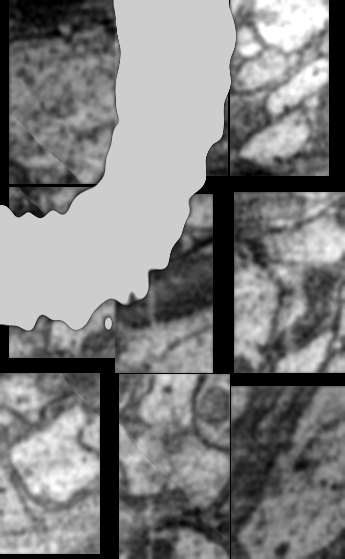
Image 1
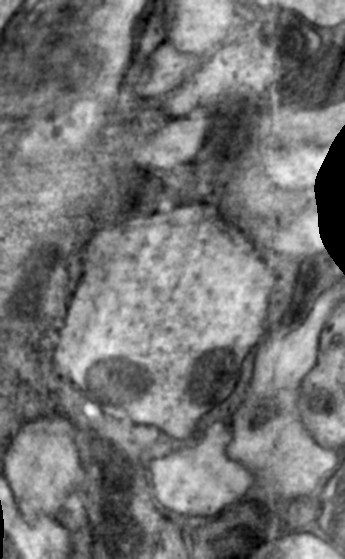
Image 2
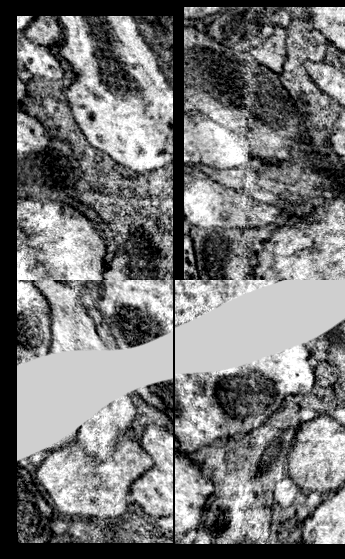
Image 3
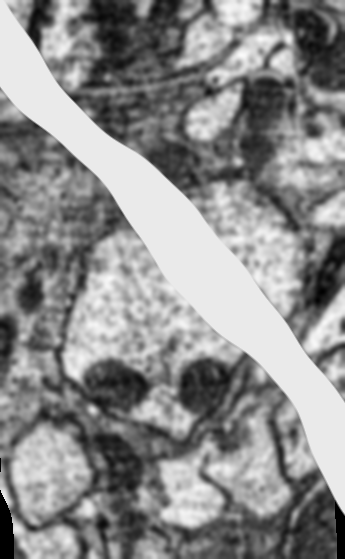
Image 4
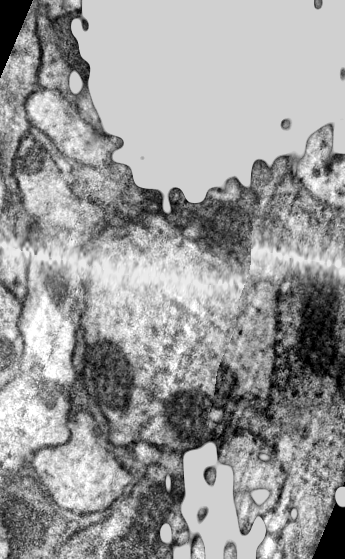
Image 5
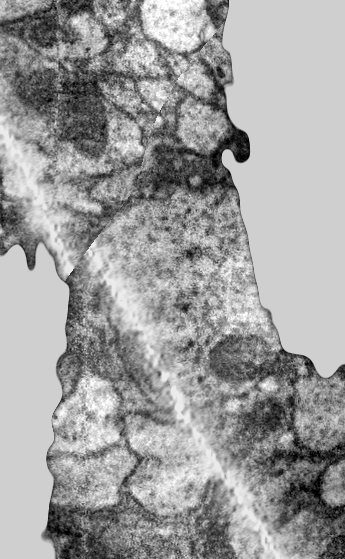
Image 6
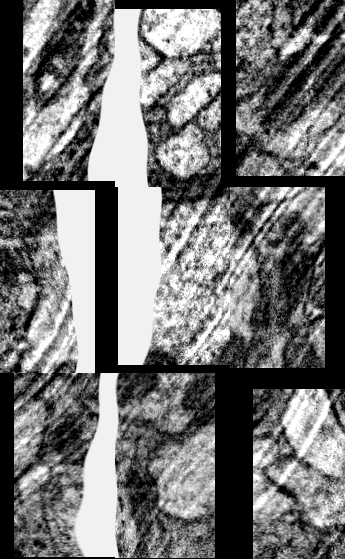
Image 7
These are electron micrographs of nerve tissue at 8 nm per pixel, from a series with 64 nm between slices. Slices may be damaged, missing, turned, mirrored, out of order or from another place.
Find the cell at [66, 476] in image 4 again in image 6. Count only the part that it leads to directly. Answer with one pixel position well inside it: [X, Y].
[324, 415]

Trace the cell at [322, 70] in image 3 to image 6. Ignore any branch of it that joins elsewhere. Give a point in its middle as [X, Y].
[191, 73]

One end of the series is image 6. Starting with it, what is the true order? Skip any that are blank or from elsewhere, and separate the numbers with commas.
6, 7, 3, 1, 5, 2, 4

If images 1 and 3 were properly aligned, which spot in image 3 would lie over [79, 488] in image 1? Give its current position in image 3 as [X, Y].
[152, 514]

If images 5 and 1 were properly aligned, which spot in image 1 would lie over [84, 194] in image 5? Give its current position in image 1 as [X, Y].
[290, 228]

